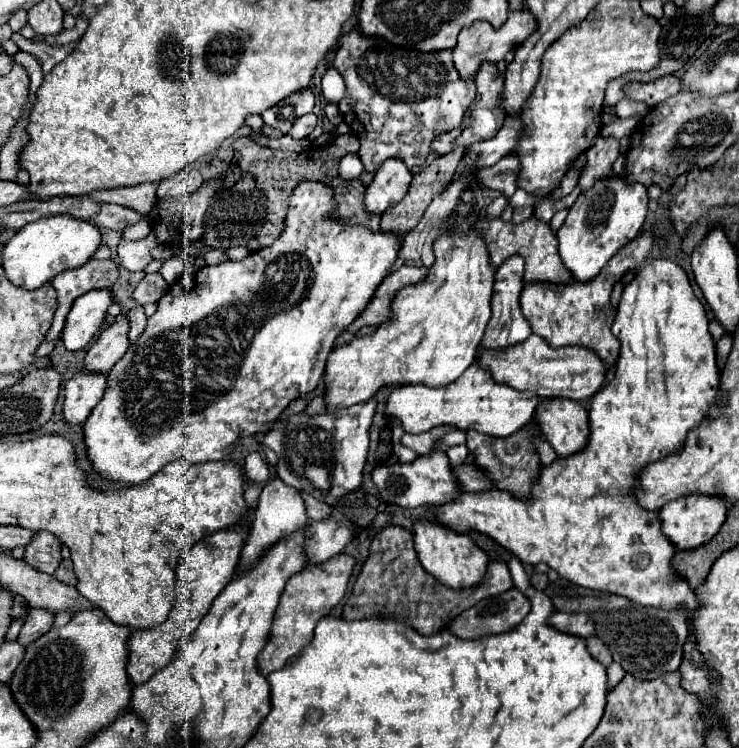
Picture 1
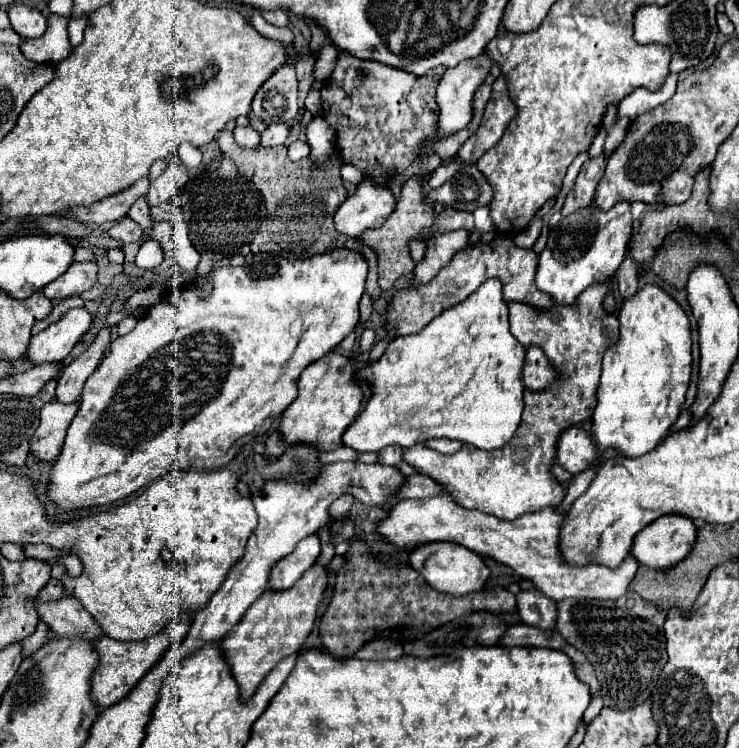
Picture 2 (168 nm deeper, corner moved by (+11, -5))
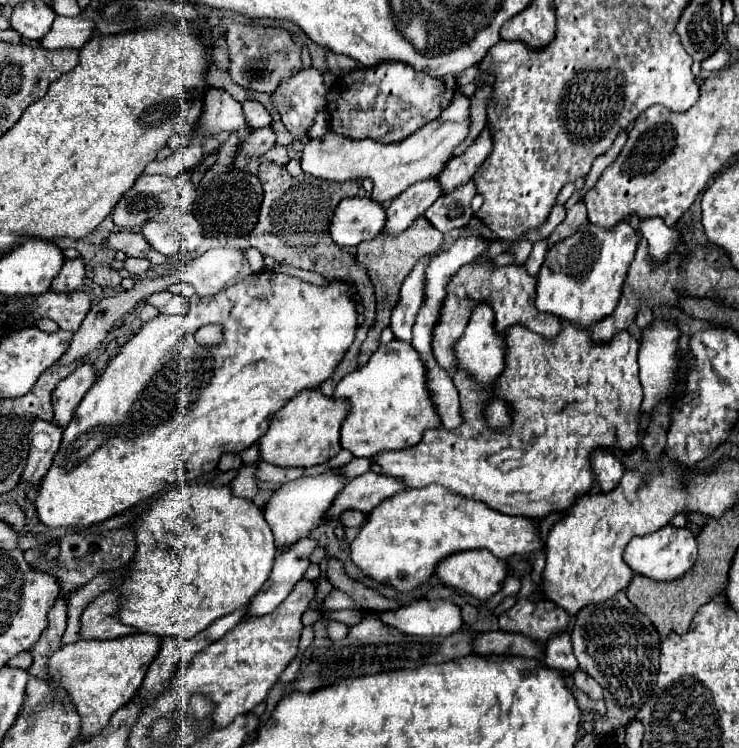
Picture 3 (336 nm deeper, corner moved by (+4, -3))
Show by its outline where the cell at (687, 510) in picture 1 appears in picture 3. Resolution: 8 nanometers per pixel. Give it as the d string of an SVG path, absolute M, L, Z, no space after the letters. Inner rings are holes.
M663 526L657 532L651 532L647 536L635 536L623 554L625 562L635 574L643 574L655 580L675 580L683 576L697 560L697 542L689 528L677 528L677 526Z

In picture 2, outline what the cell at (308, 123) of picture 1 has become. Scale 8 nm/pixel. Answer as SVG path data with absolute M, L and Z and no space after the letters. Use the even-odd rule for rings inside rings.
M270 124L262 134L260 134L260 144L262 146L278 146L278 144L284 144L286 136L288 136L288 128L286 124Z

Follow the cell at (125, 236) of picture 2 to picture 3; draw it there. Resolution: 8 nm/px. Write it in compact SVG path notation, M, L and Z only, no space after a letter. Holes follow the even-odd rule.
M149 220L147 224L141 226L141 236L149 242L149 246L153 250L157 250L159 254L165 254L165 256L171 256L171 254L177 254L183 250L183 244L181 244L181 236L171 230L171 226L167 222L159 222L159 220Z

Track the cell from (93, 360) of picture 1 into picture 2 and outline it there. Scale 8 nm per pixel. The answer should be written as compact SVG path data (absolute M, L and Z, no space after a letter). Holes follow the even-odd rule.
M102 328L100 334L96 336L94 344L80 358L76 358L72 364L68 364L62 370L62 374L58 378L58 390L56 390L58 402L64 402L64 404L78 402L82 388L84 388L84 382L98 368L98 364L104 356L104 348L108 344L110 344L110 340L106 340L106 328Z

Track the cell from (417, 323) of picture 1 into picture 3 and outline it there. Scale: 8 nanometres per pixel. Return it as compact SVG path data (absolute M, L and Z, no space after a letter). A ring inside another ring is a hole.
M309 388L307 392L299 392L295 400L289 400L287 406L273 416L267 434L259 440L261 460L277 466L323 464L341 450L339 432L349 412L351 408L345 398L325 396L321 388Z

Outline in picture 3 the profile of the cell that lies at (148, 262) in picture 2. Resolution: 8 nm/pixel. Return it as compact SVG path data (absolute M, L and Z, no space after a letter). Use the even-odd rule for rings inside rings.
M127 258L125 260L125 268L131 272L131 274L141 274L147 270L147 260L143 258Z

